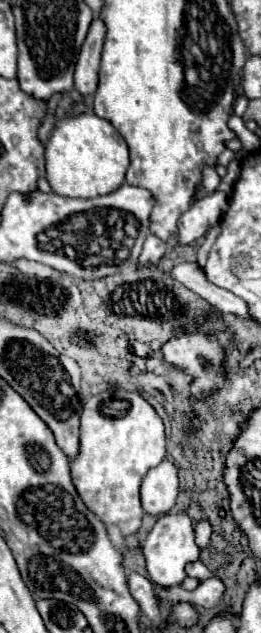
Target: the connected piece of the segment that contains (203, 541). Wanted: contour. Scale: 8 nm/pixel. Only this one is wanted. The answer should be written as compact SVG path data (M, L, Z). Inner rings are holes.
M201 518L195 526L195 534L197 534L197 544L201 544L201 548L205 548L209 544L209 538L211 538L211 524L209 520Z

